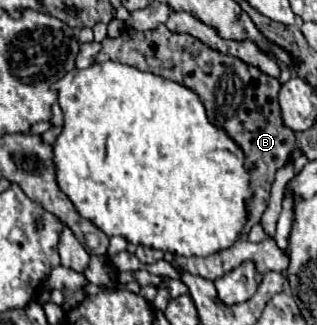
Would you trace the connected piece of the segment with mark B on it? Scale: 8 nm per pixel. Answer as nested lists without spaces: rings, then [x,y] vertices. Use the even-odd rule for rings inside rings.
[[[159,25],[157,29],[151,31],[123,29],[123,33],[117,39],[107,37],[101,45],[103,49],[97,56],[97,63],[111,59],[117,63],[131,65],[139,71],[151,71],[155,75],[161,75],[195,91],[207,109],[209,121],[225,129],[233,137],[233,141],[241,145],[247,157],[245,169],[251,175],[251,189],[253,189],[253,199],[247,205],[249,211],[249,221],[245,225],[247,235],[249,229],[261,221],[261,215],[267,209],[269,191],[275,181],[277,169],[285,165],[289,153],[297,147],[295,133],[283,123],[279,111],[279,97],[277,97],[281,87],[279,79],[263,75],[263,71],[251,67],[249,63],[243,63],[241,59],[223,55],[221,51],[207,47],[193,35],[171,33],[165,25]]]

